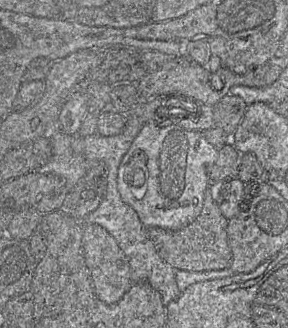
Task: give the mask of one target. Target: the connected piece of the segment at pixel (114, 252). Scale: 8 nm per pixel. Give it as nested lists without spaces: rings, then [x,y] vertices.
[[[84,224],[82,245],[96,298],[108,305],[117,303],[133,285],[128,258],[108,231],[97,224]]]

